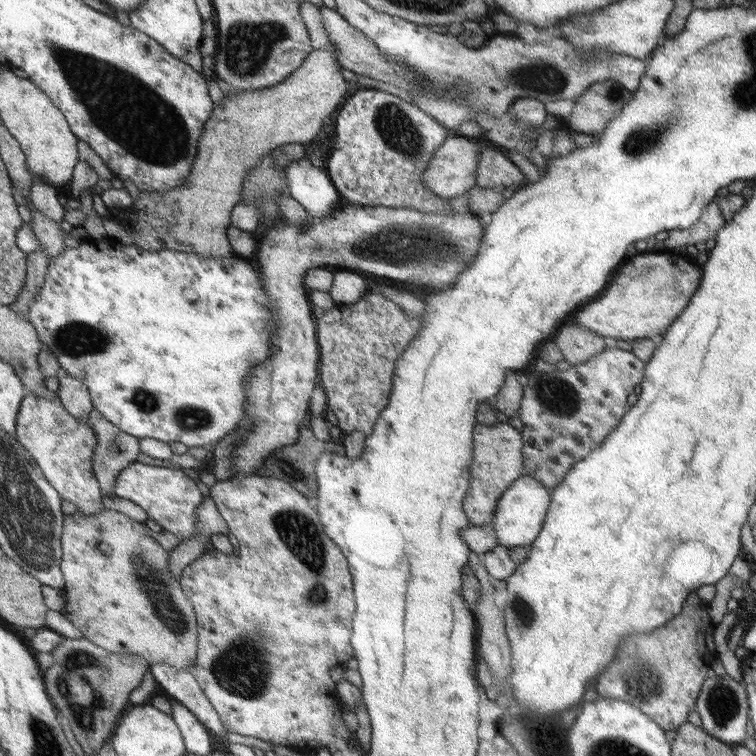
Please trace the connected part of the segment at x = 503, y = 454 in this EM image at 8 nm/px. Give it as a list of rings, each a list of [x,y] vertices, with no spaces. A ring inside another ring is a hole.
[[[498,421],[494,427],[475,424],[475,448],[471,470],[471,488],[464,497],[464,512],[473,525],[492,524],[496,514],[496,505],[504,492],[512,486],[524,472],[523,433],[509,423]]]

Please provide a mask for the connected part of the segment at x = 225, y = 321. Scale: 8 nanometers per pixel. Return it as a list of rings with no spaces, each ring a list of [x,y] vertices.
[[[114,239],[107,240],[104,244],[82,242],[77,248],[67,247],[64,253],[54,257],[47,267],[42,289],[38,289],[38,293],[30,301],[28,321],[35,325],[42,346],[50,348],[50,354],[60,362],[60,366],[76,380],[84,382],[92,398],[93,409],[100,411],[108,422],[139,439],[182,442],[187,447],[208,447],[211,443],[222,440],[246,421],[247,413],[243,407],[248,401],[248,394],[244,392],[244,381],[248,379],[252,367],[268,359],[272,351],[272,335],[276,331],[276,320],[272,316],[272,310],[268,310],[268,296],[260,272],[249,262],[236,259],[236,256],[204,258],[194,252],[146,252],[141,246],[124,245]]]

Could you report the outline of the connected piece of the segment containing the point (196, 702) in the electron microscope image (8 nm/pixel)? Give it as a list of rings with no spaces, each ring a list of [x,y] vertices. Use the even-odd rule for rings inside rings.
[[[162,661],[149,665],[149,671],[154,675],[158,685],[170,694],[171,698],[182,702],[210,732],[218,735],[226,745],[228,744],[228,730],[224,728],[217,710],[206,698],[191,673],[177,670]]]

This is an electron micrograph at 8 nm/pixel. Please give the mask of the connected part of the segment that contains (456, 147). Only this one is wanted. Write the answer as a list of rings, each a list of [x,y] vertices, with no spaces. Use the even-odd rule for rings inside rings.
[[[456,133],[448,136],[448,139],[435,151],[431,163],[422,171],[420,180],[436,197],[450,200],[457,196],[466,196],[476,186],[479,178],[479,150],[480,148],[470,139],[460,137]]]

